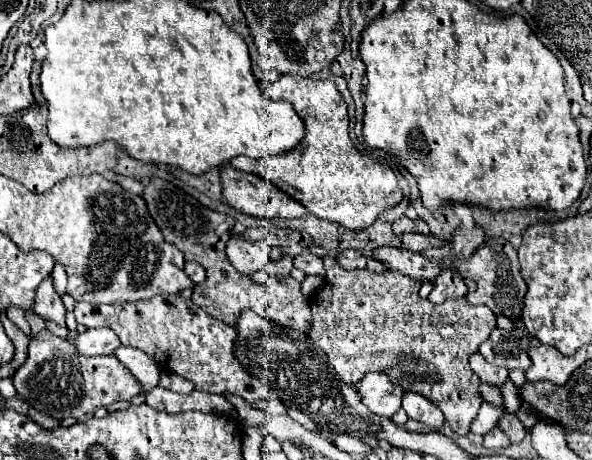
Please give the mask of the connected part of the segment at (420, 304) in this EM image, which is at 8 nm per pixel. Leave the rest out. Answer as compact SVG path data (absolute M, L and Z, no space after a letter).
M331 255L323 257L325 263L325 285L319 293L311 297L313 309L313 327L309 339L319 345L335 373L347 383L355 385L363 373L379 371L385 373L391 381L397 381L405 393L421 393L429 397L445 415L445 421L457 435L467 435L469 425L477 415L481 405L479 395L479 377L469 367L469 357L477 353L477 347L491 335L495 329L495 315L487 307L475 307L467 303L467 299L447 299L445 303L431 303L419 295L419 281L411 277L387 271L375 273L365 269L347 271L343 269Z

